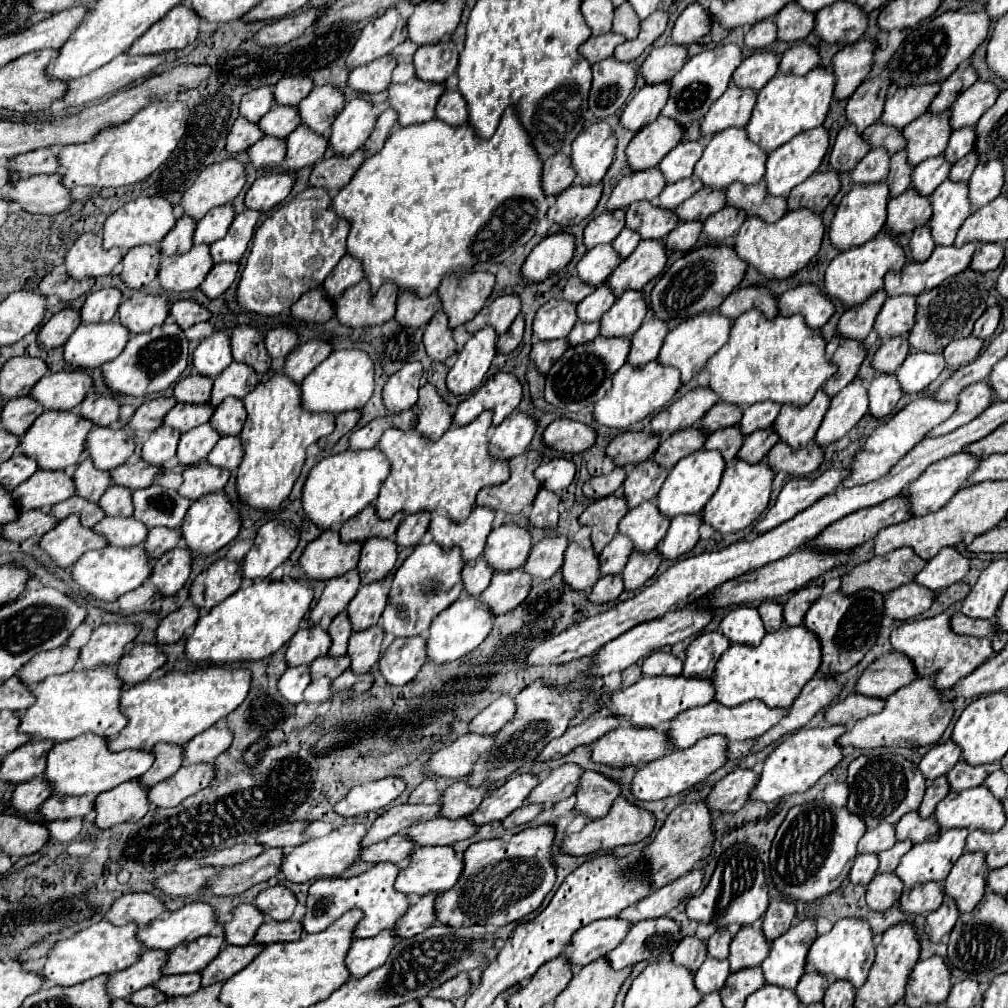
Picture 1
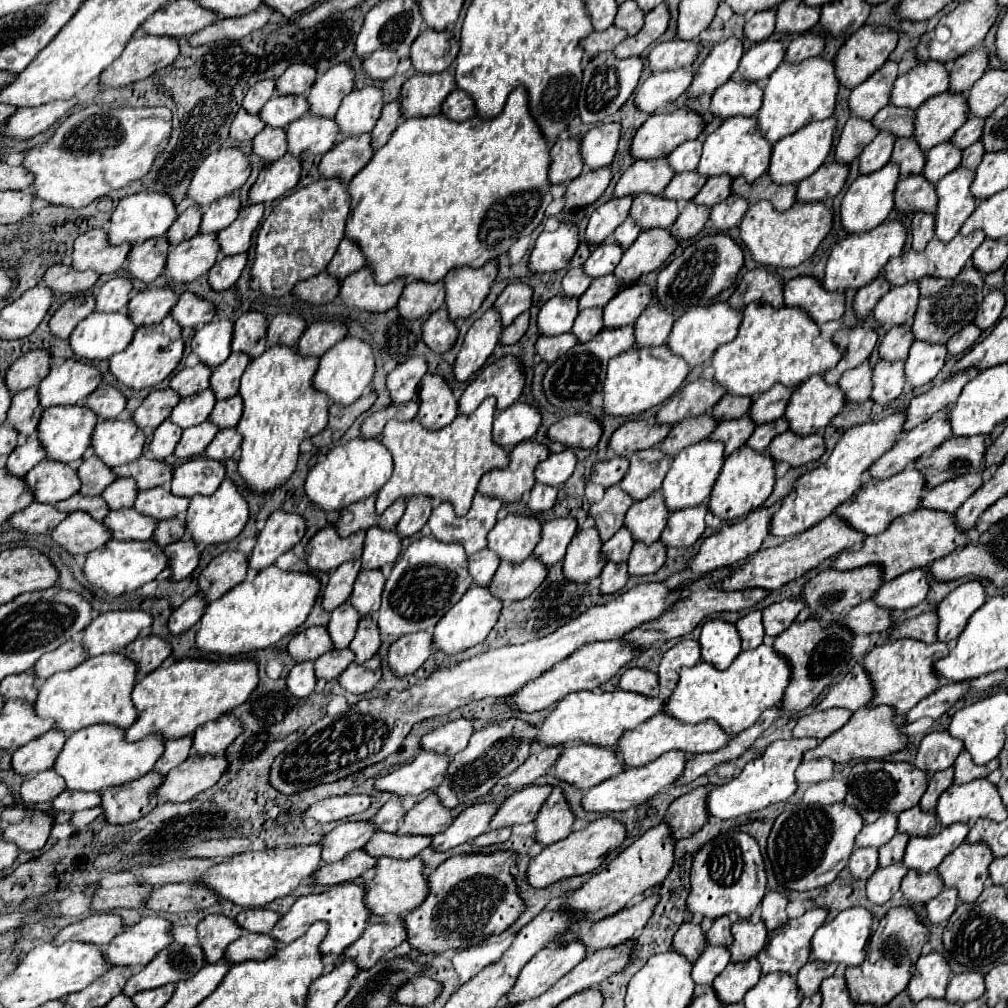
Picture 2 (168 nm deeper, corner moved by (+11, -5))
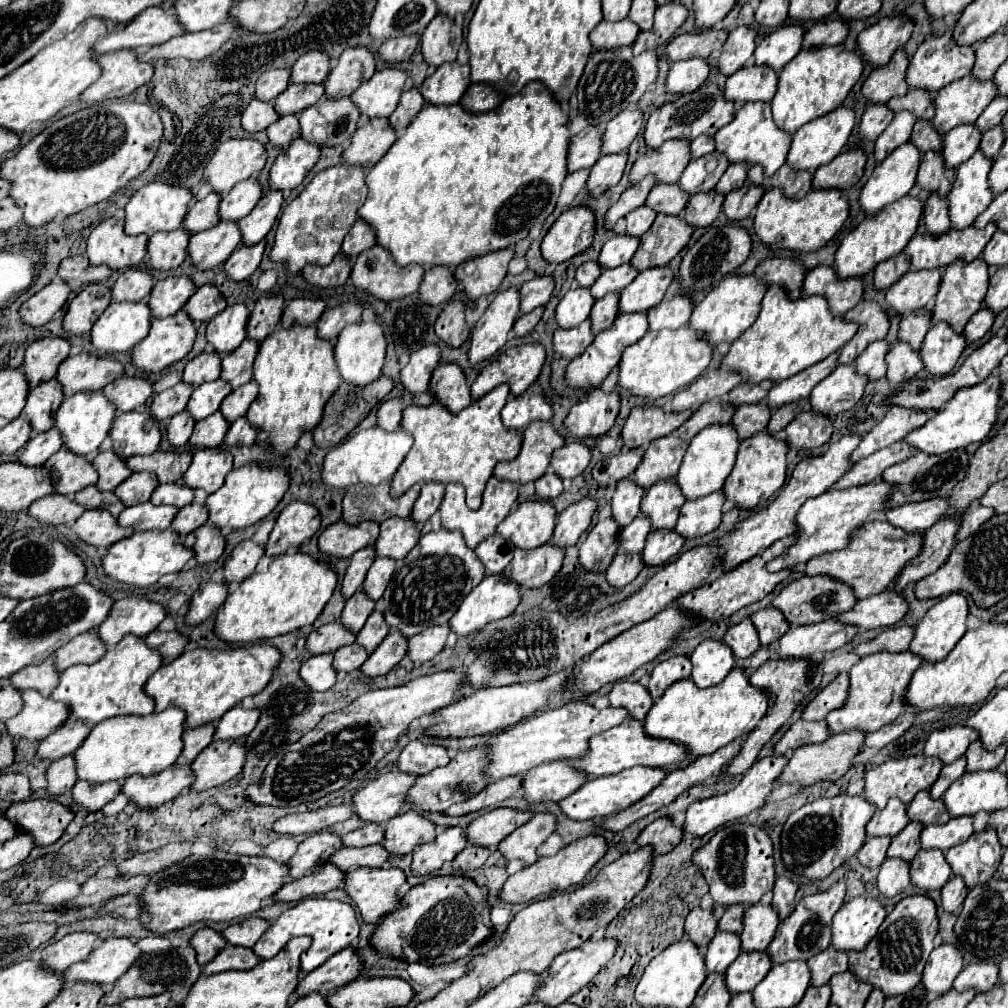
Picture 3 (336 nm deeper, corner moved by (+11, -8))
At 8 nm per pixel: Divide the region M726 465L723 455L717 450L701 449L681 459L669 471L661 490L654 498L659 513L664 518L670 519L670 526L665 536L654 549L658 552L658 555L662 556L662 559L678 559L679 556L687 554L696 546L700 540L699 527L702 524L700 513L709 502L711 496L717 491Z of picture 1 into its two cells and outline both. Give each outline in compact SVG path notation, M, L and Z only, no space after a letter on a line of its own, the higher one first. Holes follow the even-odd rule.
M701 449L681 459L669 471L661 490L654 498L659 513L666 519L676 518L676 516L681 515L700 514L711 496L717 491L726 465L723 455L717 450Z
M700 514L681 515L670 519L670 526L655 547L658 555L665 560L675 560L692 550L700 540Z

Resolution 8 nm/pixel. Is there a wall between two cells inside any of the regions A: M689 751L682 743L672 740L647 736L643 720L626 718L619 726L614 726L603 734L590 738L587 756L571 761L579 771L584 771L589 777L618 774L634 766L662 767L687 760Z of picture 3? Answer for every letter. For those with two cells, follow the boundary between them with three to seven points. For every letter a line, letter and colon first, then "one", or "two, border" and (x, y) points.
A: one

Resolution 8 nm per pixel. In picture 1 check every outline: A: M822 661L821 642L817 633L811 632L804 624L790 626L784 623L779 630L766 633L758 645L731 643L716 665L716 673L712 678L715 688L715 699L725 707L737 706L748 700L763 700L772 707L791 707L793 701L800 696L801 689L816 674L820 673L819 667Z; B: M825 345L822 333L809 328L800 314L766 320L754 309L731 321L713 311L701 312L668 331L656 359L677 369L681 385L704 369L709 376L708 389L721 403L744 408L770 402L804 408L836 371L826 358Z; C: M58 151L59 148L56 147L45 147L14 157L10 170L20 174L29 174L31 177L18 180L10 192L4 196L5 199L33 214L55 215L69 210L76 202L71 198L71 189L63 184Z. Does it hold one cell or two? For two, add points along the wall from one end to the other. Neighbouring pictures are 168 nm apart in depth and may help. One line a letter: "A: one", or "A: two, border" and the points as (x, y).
A: one
B: two, border (732, 321), (728, 340), (704, 364), (704, 368)
C: two, border (59, 171), (45, 173), (31, 176)

